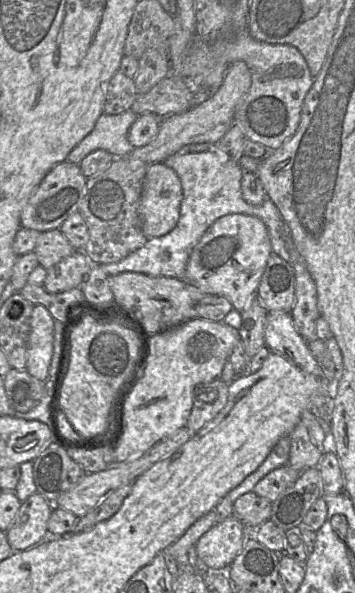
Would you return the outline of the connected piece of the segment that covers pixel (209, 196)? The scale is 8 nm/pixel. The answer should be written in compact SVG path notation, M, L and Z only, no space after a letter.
M195 143L185 146L180 152L169 156L163 163L172 168L181 180L183 198L178 223L168 234L148 238L144 246L121 261L100 264L100 268L108 276L135 272L152 277L184 279L190 255L206 231L220 217L235 213L261 219L268 229L272 251L290 262L287 229L277 206L270 198L257 206L245 201L241 190L244 170L237 162L228 158L226 154L221 154L213 149L212 144Z

